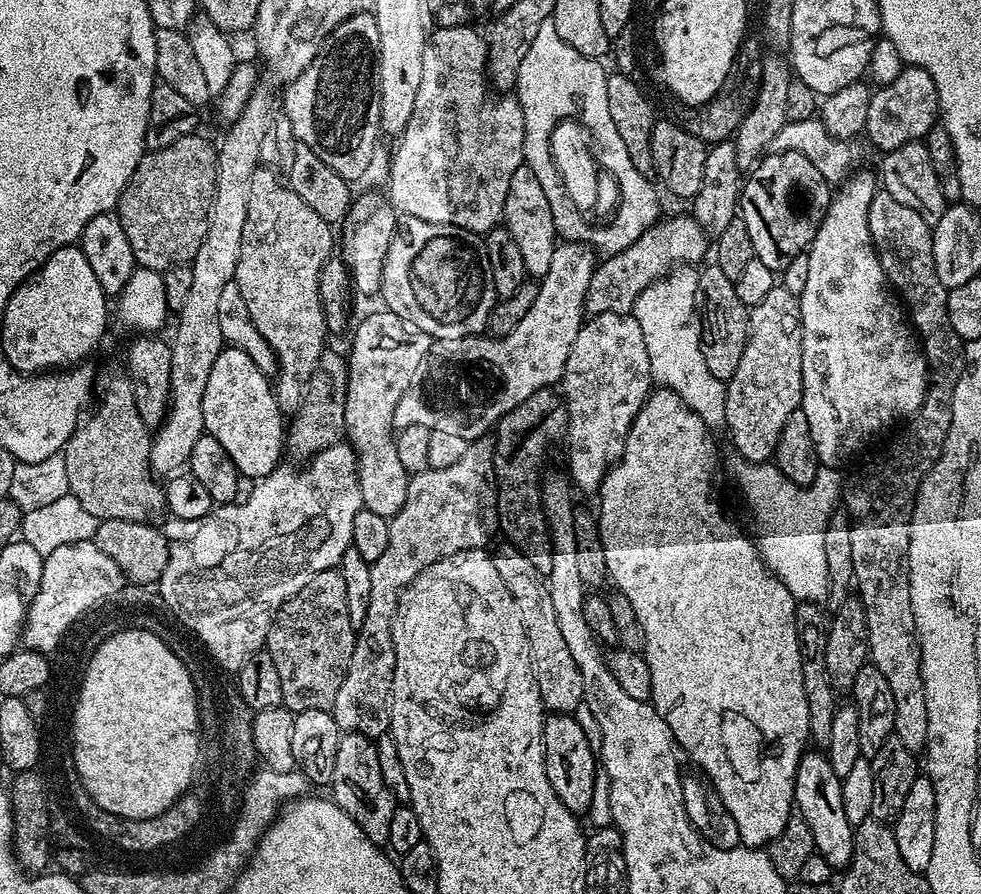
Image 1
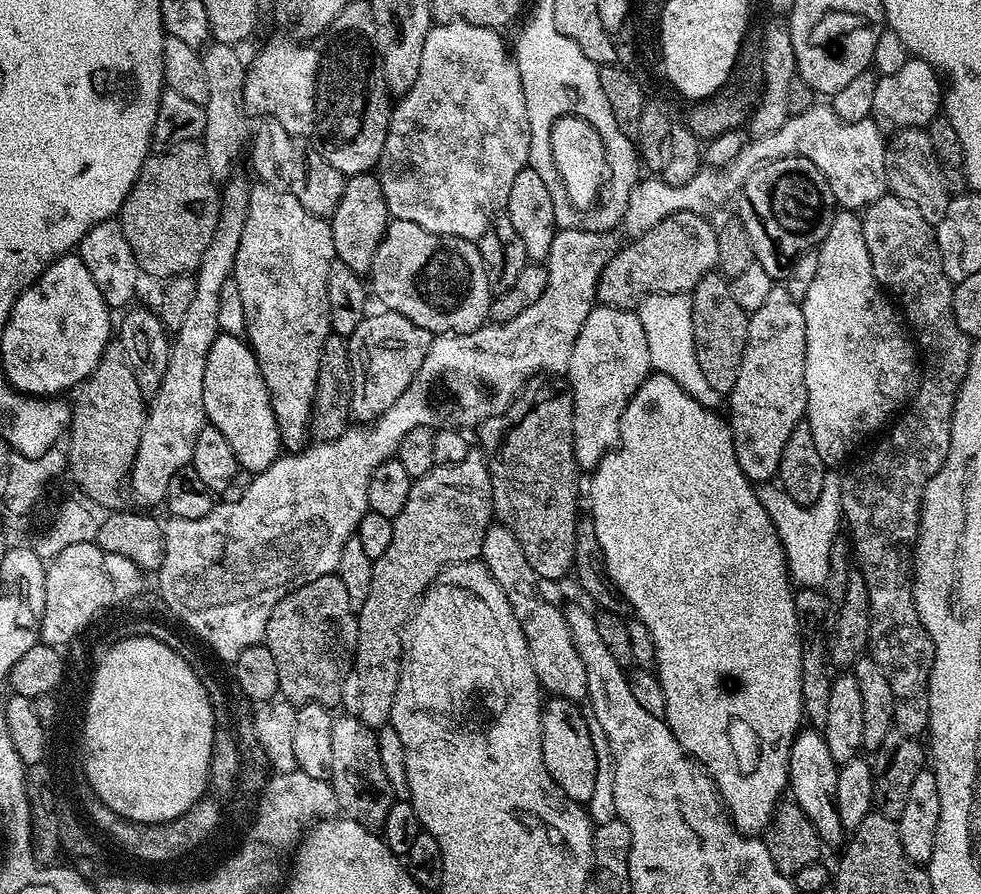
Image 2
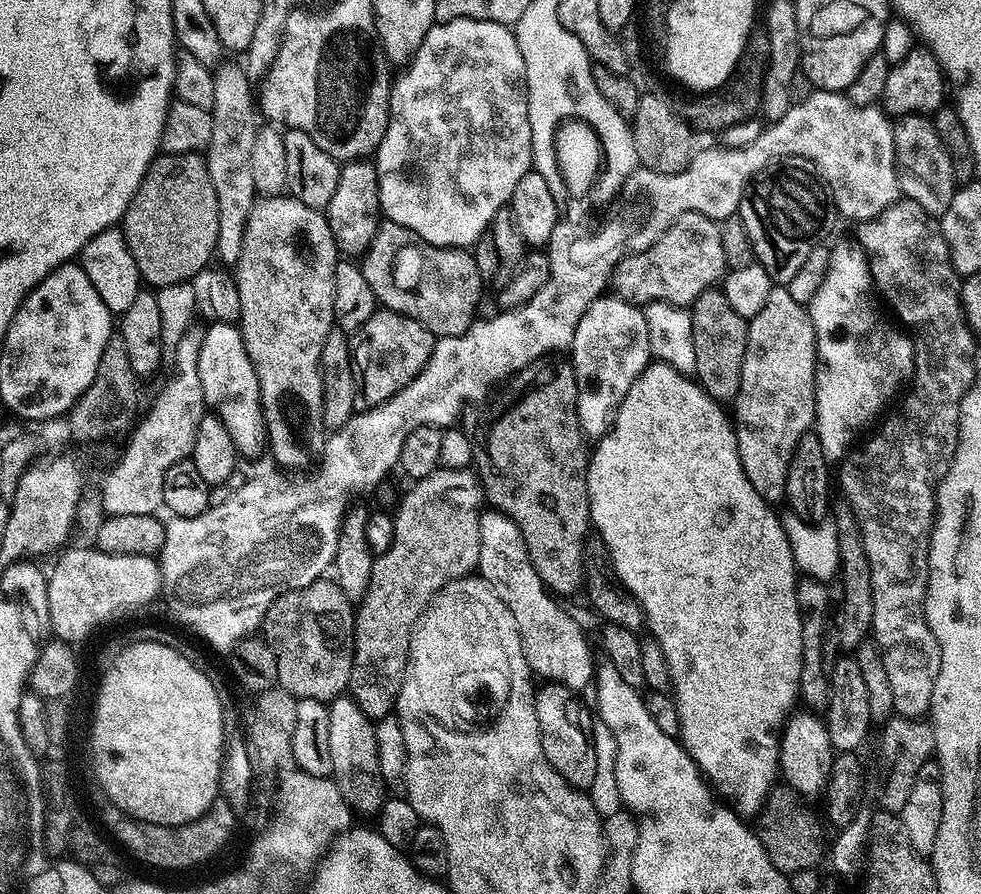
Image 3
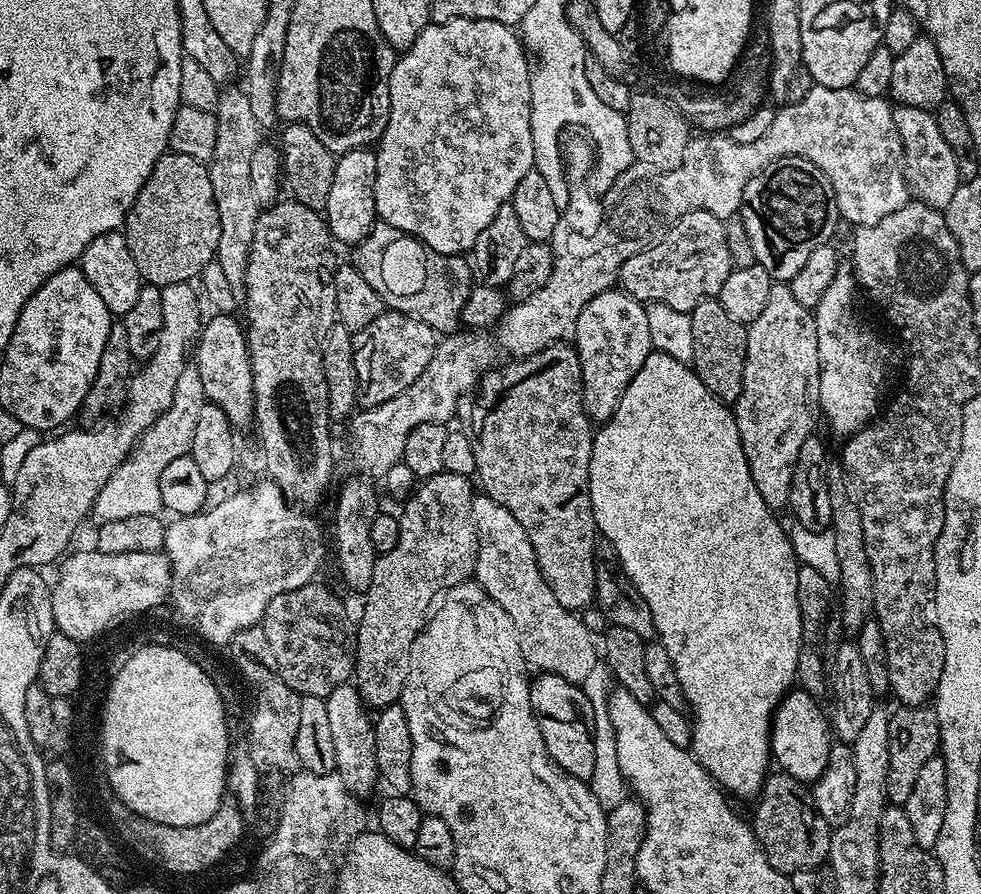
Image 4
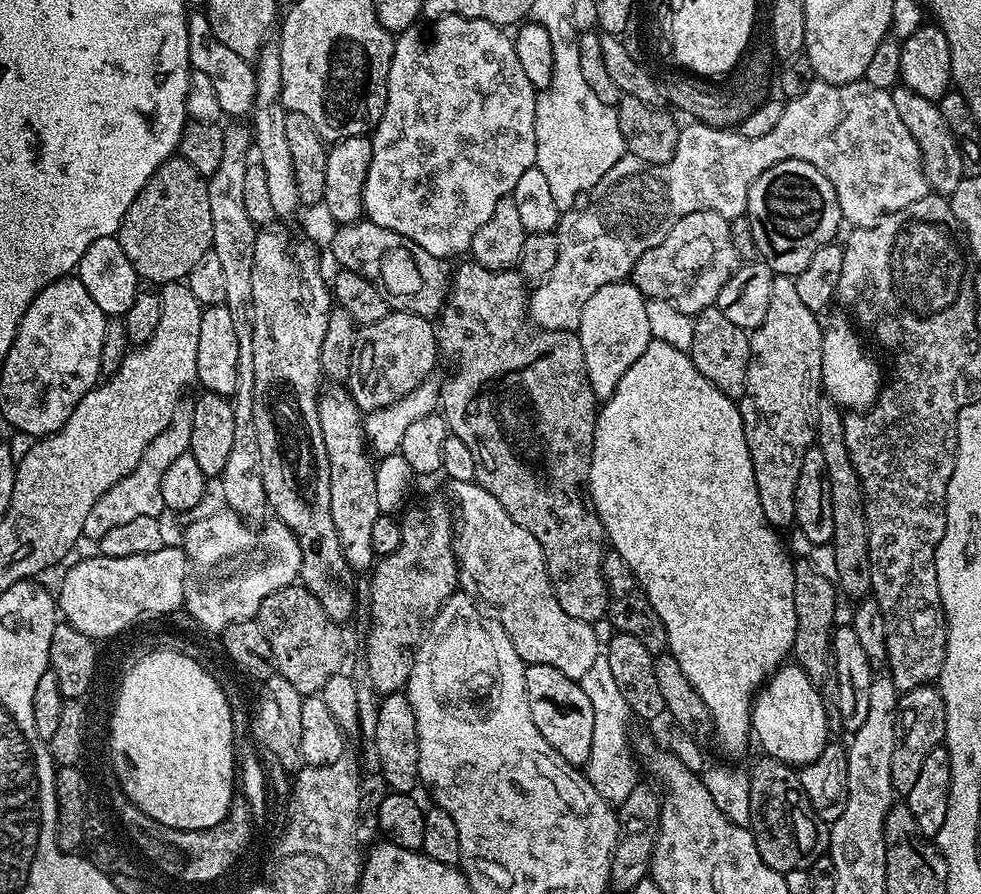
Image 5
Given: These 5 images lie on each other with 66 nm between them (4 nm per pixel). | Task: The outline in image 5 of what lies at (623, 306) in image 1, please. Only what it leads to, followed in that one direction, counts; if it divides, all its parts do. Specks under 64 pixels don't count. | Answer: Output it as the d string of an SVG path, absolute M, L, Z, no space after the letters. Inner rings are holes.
M691 212L686 214L670 230L670 234L658 246L646 250L642 258L632 267L630 282L649 300L668 300L682 314L695 318L699 312L713 307L722 294L722 286L732 277L738 267L738 259L734 250L734 242L731 241L731 226L729 220L717 212Z

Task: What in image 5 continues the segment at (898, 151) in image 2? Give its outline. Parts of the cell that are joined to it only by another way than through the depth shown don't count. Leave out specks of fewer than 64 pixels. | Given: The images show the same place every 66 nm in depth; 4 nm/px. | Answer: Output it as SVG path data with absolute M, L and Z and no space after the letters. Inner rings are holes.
M903 86L891 89L891 93L894 106L898 110L898 118L906 122L906 130L910 130L914 142L918 142L920 161L924 163L929 189L945 198L951 197L952 192L958 190L958 186L964 180L964 167L960 145L956 143L950 126L946 126L946 118L942 118L939 103L922 98L922 94L914 94L914 90Z

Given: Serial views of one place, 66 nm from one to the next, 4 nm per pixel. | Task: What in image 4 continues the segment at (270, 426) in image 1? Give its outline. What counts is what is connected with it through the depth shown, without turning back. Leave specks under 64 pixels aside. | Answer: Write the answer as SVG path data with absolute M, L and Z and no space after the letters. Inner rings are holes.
M216 314L213 320L203 325L194 344L194 366L202 378L207 403L217 404L230 418L232 426L241 430L253 423L256 415L254 402L254 378L248 357L248 338L245 329L232 314Z

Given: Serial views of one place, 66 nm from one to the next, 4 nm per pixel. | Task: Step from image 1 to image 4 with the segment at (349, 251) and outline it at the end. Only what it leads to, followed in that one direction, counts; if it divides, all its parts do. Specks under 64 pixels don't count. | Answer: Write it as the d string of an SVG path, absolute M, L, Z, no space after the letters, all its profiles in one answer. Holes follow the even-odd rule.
M371 147L355 148L336 156L334 182L330 182L330 198L322 215L328 226L328 234L333 241L359 245L364 237L372 233L377 223L376 203L374 202L374 178L376 177L376 153Z

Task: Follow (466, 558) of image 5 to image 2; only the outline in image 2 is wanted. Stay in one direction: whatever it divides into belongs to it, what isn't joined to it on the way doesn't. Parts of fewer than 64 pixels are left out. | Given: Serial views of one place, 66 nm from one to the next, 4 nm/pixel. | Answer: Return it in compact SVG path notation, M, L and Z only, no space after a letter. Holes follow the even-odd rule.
M493 523L492 527L486 530L480 556L492 577L502 586L522 626L528 657L534 666L534 674L538 678L541 689L552 696L561 696L567 700L587 701L586 666L582 666L582 658L578 658L578 650L574 650L574 638L570 638L570 626L559 607L555 608L550 601L540 597L540 592L536 589L538 578L532 573L530 562L526 562L526 554L522 554L522 546L518 538L514 538L512 531L503 524Z

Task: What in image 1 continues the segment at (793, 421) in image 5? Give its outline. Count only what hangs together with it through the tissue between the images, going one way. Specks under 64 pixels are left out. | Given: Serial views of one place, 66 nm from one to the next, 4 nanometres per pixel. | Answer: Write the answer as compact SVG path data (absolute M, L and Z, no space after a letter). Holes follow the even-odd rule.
M782 286L774 287L762 302L751 305L748 314L748 341L746 350L742 350L742 362L738 370L726 381L728 393L724 399L726 414L724 428L732 435L732 444L740 455L741 461L749 464L767 464L775 457L778 446L778 434L786 426L786 418L800 408L800 399L804 393L802 386L802 318L800 301L790 290Z

